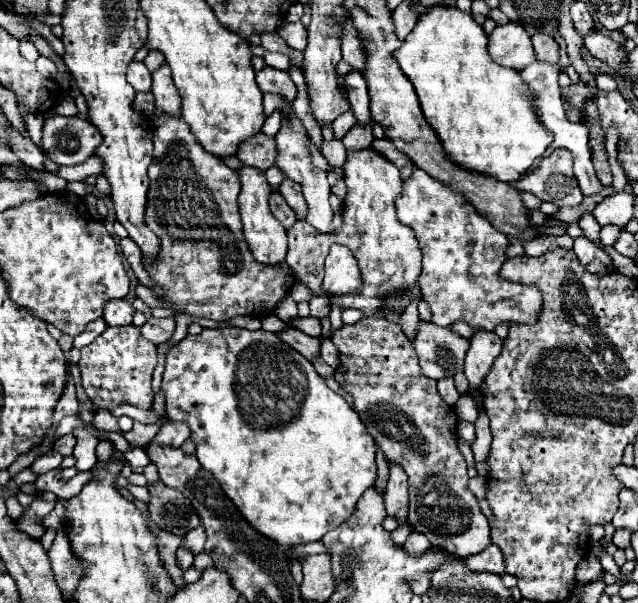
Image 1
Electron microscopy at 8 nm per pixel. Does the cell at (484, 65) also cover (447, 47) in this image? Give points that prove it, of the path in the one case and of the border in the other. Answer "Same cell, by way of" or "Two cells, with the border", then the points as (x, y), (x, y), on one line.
Same cell, by way of (466, 57)

